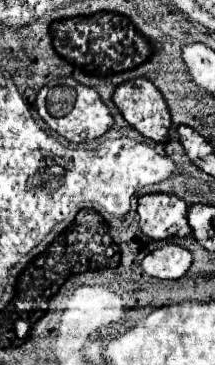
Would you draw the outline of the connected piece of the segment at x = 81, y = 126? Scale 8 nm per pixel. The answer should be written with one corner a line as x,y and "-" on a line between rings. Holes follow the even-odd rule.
66,77
66,79
52,79
52,81
38,93
38,97
36,97
36,109
38,109
40,117
48,123
50,129
54,129
58,135
62,135
62,137
66,137
68,141
74,141
74,143
84,143
84,141
92,141
92,139
96,139
96,137
102,137
102,135
114,125
114,119
112,119
108,107
102,103
100,95
98,95
92,87
82,85
82,83
74,81
72,77
-
56,85
70,85
70,87
74,87
74,89
78,91
76,101
74,101
74,109
72,109
68,115
64,115
64,117
54,117
54,115
50,115
48,109
46,109
48,91
50,91
52,87
56,87

